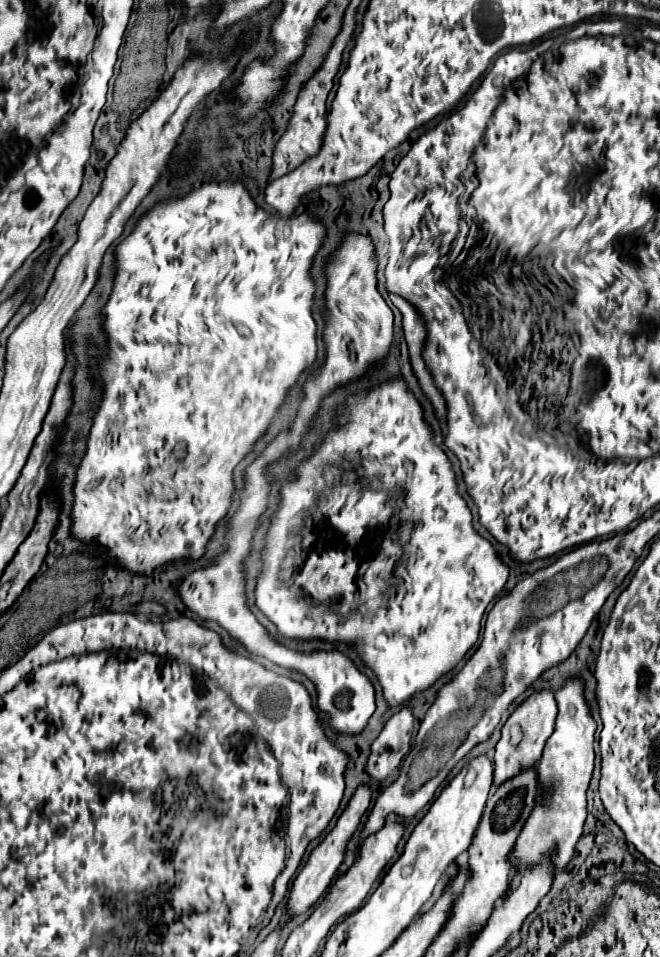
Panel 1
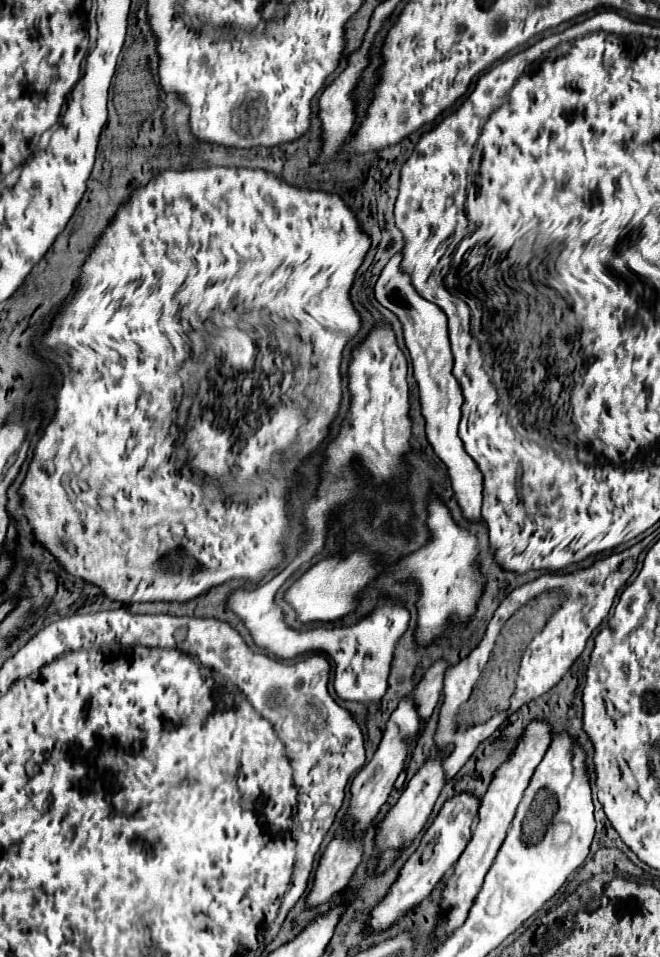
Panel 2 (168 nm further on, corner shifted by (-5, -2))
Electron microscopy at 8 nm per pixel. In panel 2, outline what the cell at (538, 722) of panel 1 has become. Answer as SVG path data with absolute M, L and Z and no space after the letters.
M533 721L521 735L521 741L515 749L515 755L511 755L509 761L505 761L499 769L497 775L493 779L493 783L489 785L489 791L485 795L485 799L481 799L481 807L479 807L479 823L473 829L473 837L467 845L467 849L463 851L463 855L459 857L459 861L455 863L455 871L449 877L449 883L445 887L445 903L443 907L449 907L449 915L445 915L445 921L439 925L437 937L439 941L445 941L447 935L457 929L461 923L465 923L465 915L469 913L469 907L473 905L473 899L477 897L477 891L481 889L483 877L487 875L489 867L493 865L493 859L507 835L509 823L513 821L515 809L523 797L525 787L529 785L529 779L535 771L535 767L541 763L549 743L551 743L551 727L543 721Z

